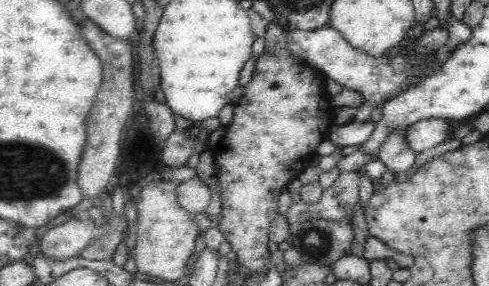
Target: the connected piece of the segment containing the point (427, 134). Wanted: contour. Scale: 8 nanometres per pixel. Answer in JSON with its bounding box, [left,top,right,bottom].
[404,118,452,155]

